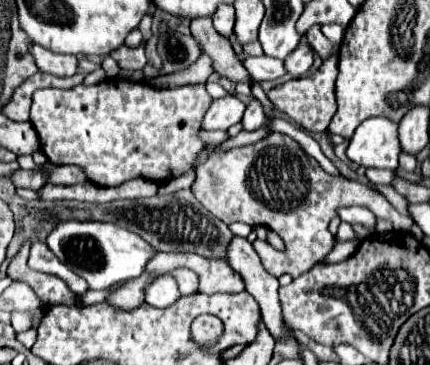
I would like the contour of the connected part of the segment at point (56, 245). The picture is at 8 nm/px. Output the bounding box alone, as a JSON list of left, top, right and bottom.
[47,221,155,291]

